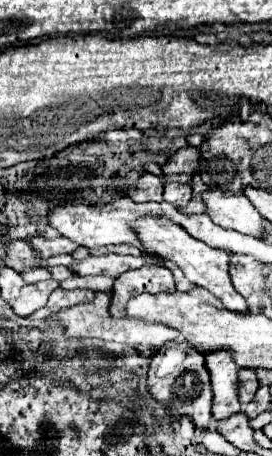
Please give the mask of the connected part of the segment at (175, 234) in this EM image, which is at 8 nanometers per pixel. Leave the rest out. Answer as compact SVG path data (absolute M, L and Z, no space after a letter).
M147 214L147 216L141 216L139 220L135 220L131 224L131 228L137 232L147 254L161 256L165 260L175 262L183 270L183 274L187 276L187 280L191 284L209 290L213 296L217 296L223 302L223 306L227 310L237 312L237 314L249 312L245 298L233 288L233 284L229 280L229 254L227 252L221 252L221 250L211 248L207 244L201 244L201 240L195 240L193 236L189 236L179 224L171 222L169 218L159 218L159 216Z

